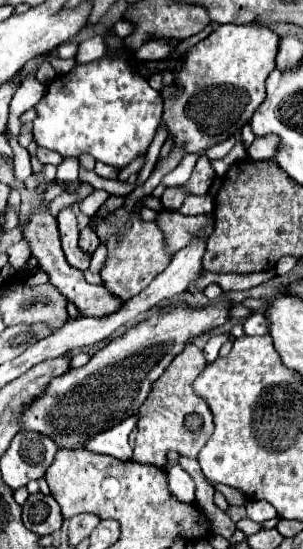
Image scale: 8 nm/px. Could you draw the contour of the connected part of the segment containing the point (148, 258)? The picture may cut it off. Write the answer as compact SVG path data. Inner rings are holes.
M118 208L116 214L110 214L100 226L98 226L98 236L100 240L106 240L108 244L108 258L104 262L104 268L100 270L100 276L104 280L104 286L120 296L122 300L128 300L128 298L134 298L136 294L140 294L172 260L170 254L166 254L164 250L164 244L162 244L162 230L154 224L154 222L142 222L140 218L134 218L134 224L132 228L122 236L118 238L124 222L130 218L132 214ZM112 220L118 220L116 224L116 232L112 236L108 236L108 224Z

